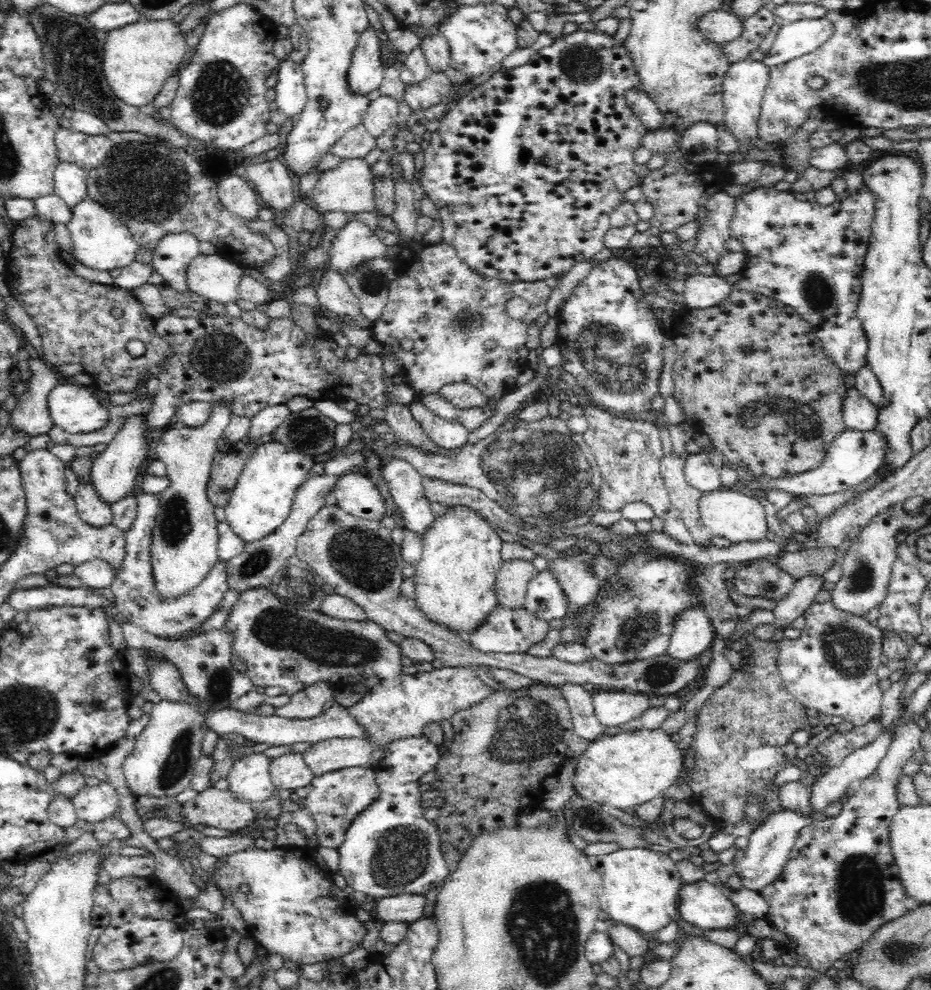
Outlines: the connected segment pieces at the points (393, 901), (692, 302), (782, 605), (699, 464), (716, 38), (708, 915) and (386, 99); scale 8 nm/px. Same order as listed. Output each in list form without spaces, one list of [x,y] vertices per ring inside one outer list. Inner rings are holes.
[[[404,893],[376,900],[373,918],[380,924],[385,922],[413,923],[423,918],[427,895]]]
[[[695,272],[685,280],[684,299],[689,309],[705,309],[722,304],[733,290],[724,278]]]
[[[802,576],[795,581],[793,589],[777,602],[773,610],[776,630],[787,627],[814,603],[814,596],[823,589],[825,582],[822,576]]]
[[[708,451],[687,454],[684,474],[688,484],[701,493],[719,490],[722,487],[719,469],[708,459]]]
[[[718,8],[702,14],[698,20],[698,28],[707,39],[721,46],[742,34],[744,30],[742,22],[743,20],[734,13]]]
[[[705,879],[690,884],[683,883],[678,894],[679,918],[686,920],[686,922],[702,929],[735,929],[741,933],[740,936],[747,933],[748,922],[740,923],[738,921],[740,912],[718,885],[712,884]]]
[[[381,94],[375,100],[371,100],[362,123],[374,138],[378,138],[388,128],[392,127],[392,124],[396,122],[397,116],[398,101],[390,95]]]

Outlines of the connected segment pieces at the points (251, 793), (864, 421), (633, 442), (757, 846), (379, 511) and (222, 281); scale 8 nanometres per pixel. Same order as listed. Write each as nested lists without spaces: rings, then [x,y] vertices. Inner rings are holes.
[[[252,753],[237,760],[227,778],[232,795],[254,806],[268,800],[276,788],[271,780],[270,764],[271,759],[265,753]]]
[[[856,387],[846,390],[842,404],[842,416],[848,430],[872,431],[878,424],[878,408],[862,396]]]
[[[592,403],[583,409],[582,418],[588,422],[583,438],[593,451],[601,470],[602,484],[600,484],[598,508],[606,512],[616,512],[630,502],[645,502],[655,512],[655,516],[664,520],[664,532],[680,543],[694,543],[690,529],[670,501],[668,489],[661,475],[660,464],[664,452],[656,423],[616,416]]]
[[[784,808],[768,814],[764,820],[760,821],[750,834],[748,845],[735,861],[735,874],[740,878],[743,887],[748,890],[759,891],[767,884],[774,882],[790,858],[790,852],[795,845],[798,832],[812,821],[811,816],[805,816],[797,810],[786,810]]]
[[[348,473],[341,476],[331,490],[337,498],[337,505],[348,514],[364,520],[382,520],[386,516],[386,503],[376,484],[366,475]]]
[[[216,252],[190,260],[186,277],[191,292],[224,305],[241,299],[238,288],[246,272],[245,267]]]

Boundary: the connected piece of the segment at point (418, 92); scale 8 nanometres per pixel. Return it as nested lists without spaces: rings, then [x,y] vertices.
[[[434,72],[428,78],[424,78],[418,84],[405,86],[404,102],[412,110],[422,108],[427,109],[436,104],[440,104],[452,88],[452,80],[443,72]]]

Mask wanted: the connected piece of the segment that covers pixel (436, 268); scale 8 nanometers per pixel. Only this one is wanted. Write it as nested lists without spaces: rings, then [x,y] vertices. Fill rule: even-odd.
[[[442,240],[435,245],[426,245],[410,262],[401,267],[401,270],[398,272],[398,276],[396,276],[396,278],[394,278],[389,285],[389,298],[384,312],[382,312],[378,320],[373,321],[373,325],[370,329],[373,334],[373,339],[377,340],[380,344],[382,344],[382,346],[390,345],[390,352],[392,356],[401,360],[402,367],[398,372],[403,371],[403,374],[407,373],[407,376],[409,376],[408,384],[412,387],[412,389],[414,389],[414,392],[418,397],[437,393],[445,384],[468,383],[475,386],[480,392],[482,392],[482,394],[488,396],[488,400],[498,400],[513,390],[516,384],[516,378],[520,376],[520,372],[530,366],[529,359],[527,358],[529,349],[526,347],[526,339],[529,335],[528,330],[534,326],[536,318],[538,318],[540,314],[546,312],[546,302],[549,300],[552,290],[554,290],[554,288],[544,281],[506,282],[502,279],[482,276],[472,270],[472,268],[468,267],[468,265],[462,263],[462,260],[458,259],[458,253],[456,253],[454,247]],[[512,298],[524,298],[524,300],[528,300],[528,302],[530,302],[530,310],[528,310],[528,314],[526,314],[526,318],[524,318],[524,320],[514,320],[506,314],[506,302],[508,302],[508,300],[512,300]],[[404,338],[412,340],[412,350],[406,351],[402,348],[402,340],[404,340]]]

